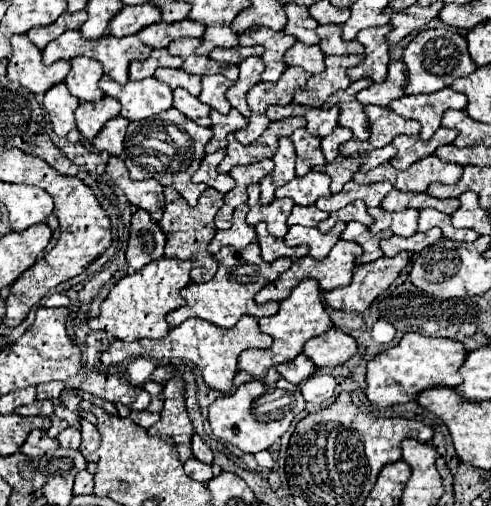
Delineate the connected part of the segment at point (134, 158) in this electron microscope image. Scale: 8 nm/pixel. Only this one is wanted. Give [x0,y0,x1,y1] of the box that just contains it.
[123,108,249,206]

